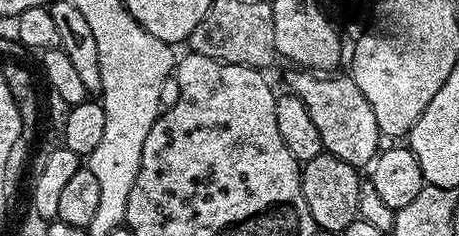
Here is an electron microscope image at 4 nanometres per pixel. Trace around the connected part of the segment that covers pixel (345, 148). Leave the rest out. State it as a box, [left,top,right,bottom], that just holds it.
[286,69,381,168]

